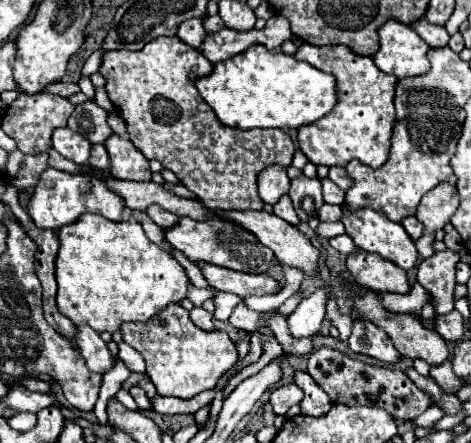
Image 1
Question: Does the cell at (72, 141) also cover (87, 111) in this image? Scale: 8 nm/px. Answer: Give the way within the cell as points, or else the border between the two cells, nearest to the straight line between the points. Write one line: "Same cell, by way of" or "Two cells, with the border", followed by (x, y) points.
Two cells, with the border (67, 127), (70, 128), (70, 130), (73, 130), (74, 132), (79, 132), (82, 136), (85, 136), (89, 140), (89, 143), (91, 143), (92, 145)

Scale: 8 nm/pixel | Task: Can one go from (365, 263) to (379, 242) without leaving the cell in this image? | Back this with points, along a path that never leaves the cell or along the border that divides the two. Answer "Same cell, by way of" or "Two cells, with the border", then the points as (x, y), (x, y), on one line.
Two cells, with the border (357, 249), (376, 253), (384, 260), (393, 262), (396, 266), (409, 273)

